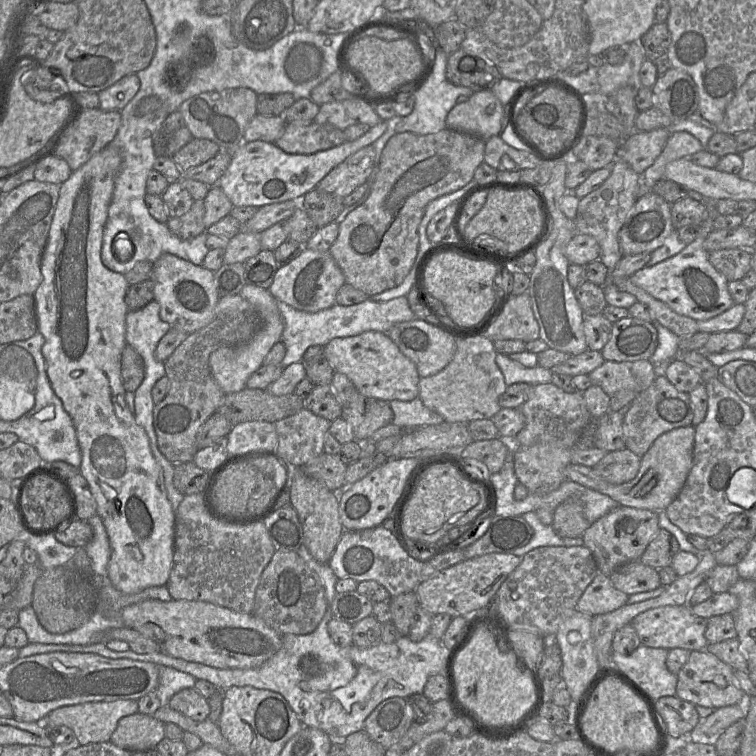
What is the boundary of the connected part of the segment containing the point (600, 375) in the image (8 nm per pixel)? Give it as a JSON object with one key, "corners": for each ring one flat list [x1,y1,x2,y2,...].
{"corners":[[650,360,605,361,593,370,589,377,592,384,612,396,623,390,638,394,645,391,654,382,658,372]]}

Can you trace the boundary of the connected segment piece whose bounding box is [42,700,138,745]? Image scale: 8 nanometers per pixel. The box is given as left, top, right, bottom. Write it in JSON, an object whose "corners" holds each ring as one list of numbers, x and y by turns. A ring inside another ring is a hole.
{"corners":[[137,700,87,702,54,709,42,723,65,725,73,730,78,745,87,745,110,741,118,721,137,712]]}

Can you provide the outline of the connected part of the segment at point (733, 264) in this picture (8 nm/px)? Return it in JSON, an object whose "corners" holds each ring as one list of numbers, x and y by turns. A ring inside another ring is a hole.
{"corners":[[721,249,708,252,713,267,728,281,740,281,751,270,751,250]]}

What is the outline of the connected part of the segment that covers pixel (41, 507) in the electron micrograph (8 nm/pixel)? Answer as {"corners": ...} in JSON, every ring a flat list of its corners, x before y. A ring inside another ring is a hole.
{"corners":[[38,475,24,488,22,508,39,526,53,526,72,509,68,492,53,475]]}

